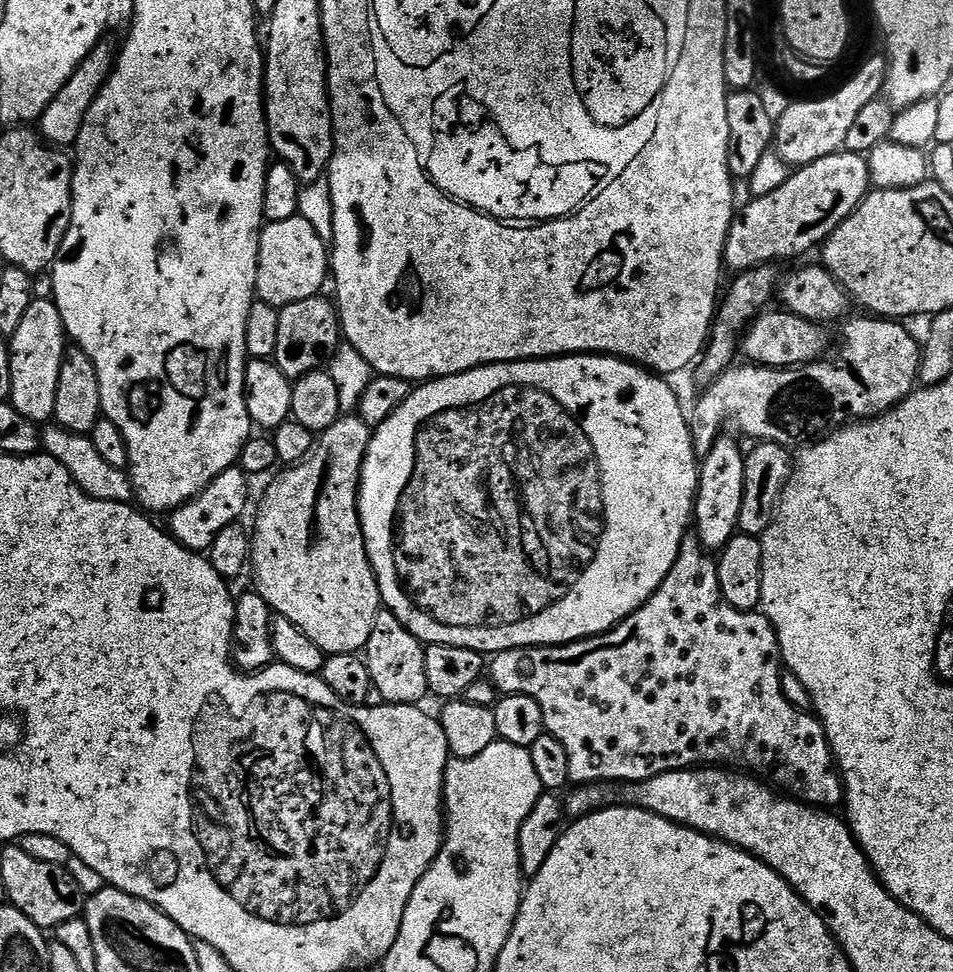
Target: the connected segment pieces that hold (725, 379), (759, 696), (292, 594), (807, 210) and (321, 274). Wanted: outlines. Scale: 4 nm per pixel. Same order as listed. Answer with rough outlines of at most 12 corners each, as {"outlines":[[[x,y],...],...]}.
{"outlines":[[[860,314],[833,360],[744,362],[690,408],[697,457],[736,420],[792,450],[881,416],[921,345]],[[697,537],[609,632],[511,648],[573,785],[743,770],[835,809],[824,727]],[[344,414],[255,509],[255,591],[328,656],[382,611]],[[841,150],[733,219],[739,274],[819,249],[873,187]],[[299,214],[265,223],[256,295],[321,295],[330,248]]]}

